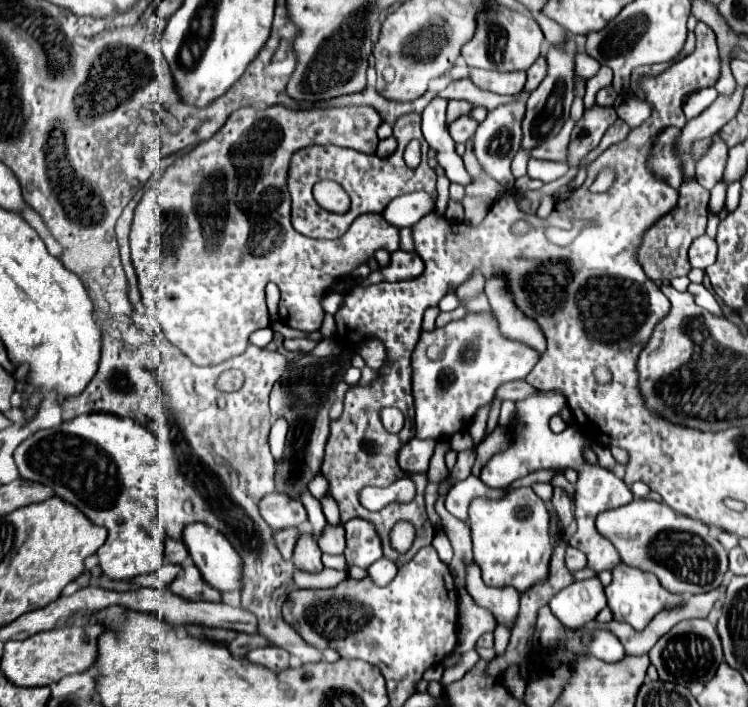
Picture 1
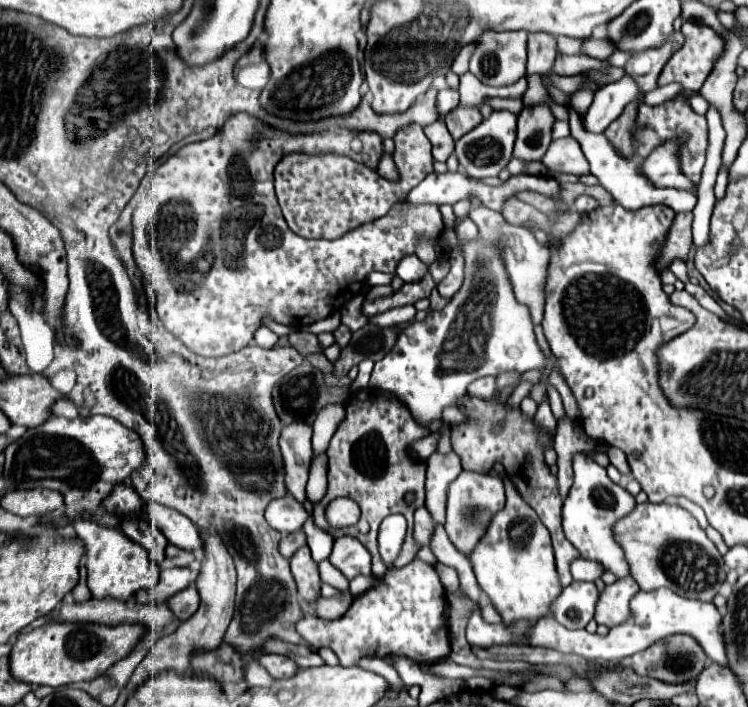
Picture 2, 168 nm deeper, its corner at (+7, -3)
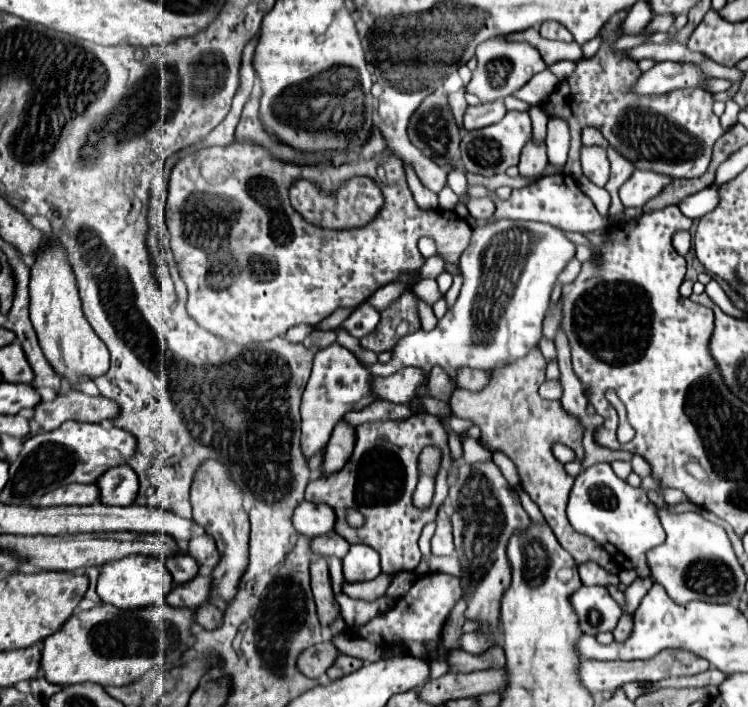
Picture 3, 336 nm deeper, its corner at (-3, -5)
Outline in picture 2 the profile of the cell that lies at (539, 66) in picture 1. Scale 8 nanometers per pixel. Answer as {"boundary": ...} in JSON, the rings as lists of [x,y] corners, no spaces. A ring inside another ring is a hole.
{"boundary":[[[543,32],[529,34],[529,58],[527,58],[527,74],[549,74],[555,64],[555,38]]]}

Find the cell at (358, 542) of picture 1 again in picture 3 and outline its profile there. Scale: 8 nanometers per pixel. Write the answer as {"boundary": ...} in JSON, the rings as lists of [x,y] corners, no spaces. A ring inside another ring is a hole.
{"boundary":[[[353,544],[349,554],[343,558],[345,582],[365,582],[381,574],[379,554],[365,544]]]}

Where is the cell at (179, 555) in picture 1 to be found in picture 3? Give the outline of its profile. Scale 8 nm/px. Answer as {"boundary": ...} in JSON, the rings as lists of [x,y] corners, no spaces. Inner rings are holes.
{"boundary":[[[203,534],[199,538],[191,538],[189,540],[189,554],[197,560],[199,566],[209,566],[209,568],[215,568],[221,560],[215,540],[209,534]]]}

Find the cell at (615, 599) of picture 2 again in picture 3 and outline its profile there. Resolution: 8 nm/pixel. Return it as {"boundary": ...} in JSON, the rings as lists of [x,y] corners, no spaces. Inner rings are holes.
{"boundary":[[[637,578],[627,590],[625,590],[625,598],[627,598],[627,606],[623,612],[627,614],[633,614],[635,608],[639,606],[639,602],[643,600],[645,592],[649,592],[649,588],[653,586],[653,580],[651,578]]]}

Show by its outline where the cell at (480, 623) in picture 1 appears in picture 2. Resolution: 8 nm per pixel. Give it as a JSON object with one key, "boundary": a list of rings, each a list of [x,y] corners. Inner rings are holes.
{"boundary":[[[659,588],[653,592],[643,592],[643,590],[637,592],[635,598],[631,600],[631,610],[633,610],[633,618],[621,626],[611,628],[607,636],[589,634],[587,630],[567,630],[565,626],[557,624],[555,618],[551,618],[551,616],[539,618],[533,626],[527,620],[515,620],[511,626],[489,624],[483,620],[481,610],[471,610],[471,616],[467,622],[467,642],[471,646],[481,646],[481,648],[489,648],[489,646],[497,646],[497,644],[545,646],[545,648],[553,648],[553,650],[559,650],[565,654],[579,654],[579,656],[585,656],[589,660],[597,660],[597,662],[621,662],[623,658],[645,650],[649,644],[653,644],[665,636],[689,634],[689,636],[697,638],[697,642],[701,642],[705,654],[711,660],[715,660],[719,664],[727,664],[723,634],[719,628],[721,614],[717,612],[717,608],[711,602],[689,600],[689,598],[683,598],[675,592],[671,592],[669,588]]]}

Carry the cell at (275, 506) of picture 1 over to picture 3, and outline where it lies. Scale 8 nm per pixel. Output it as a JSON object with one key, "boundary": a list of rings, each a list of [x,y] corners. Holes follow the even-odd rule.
{"boundary":[[[303,502],[299,504],[299,508],[295,508],[293,526],[303,536],[309,536],[309,538],[323,536],[335,528],[335,512],[327,504]]]}

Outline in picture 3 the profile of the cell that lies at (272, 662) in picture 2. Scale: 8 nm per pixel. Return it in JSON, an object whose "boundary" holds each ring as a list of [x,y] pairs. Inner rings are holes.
{"boundary":[[[331,640],[315,644],[307,648],[303,656],[299,656],[299,670],[311,678],[321,678],[327,672],[327,668],[333,666],[337,654],[339,650]]]}

